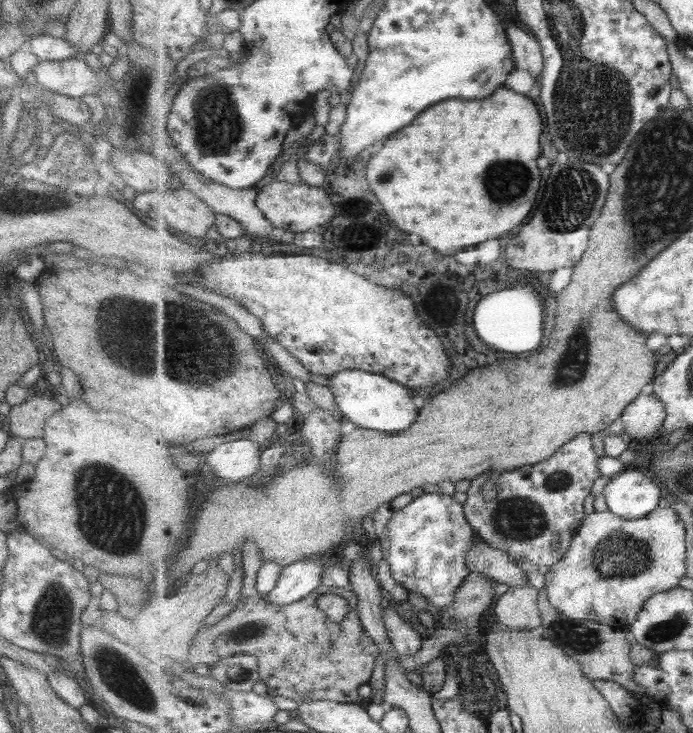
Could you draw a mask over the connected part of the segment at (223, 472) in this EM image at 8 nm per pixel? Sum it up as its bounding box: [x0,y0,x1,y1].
[205,438,263,482]

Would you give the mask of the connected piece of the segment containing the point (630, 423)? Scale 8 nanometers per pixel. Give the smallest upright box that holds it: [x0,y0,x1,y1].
[620,392,665,441]

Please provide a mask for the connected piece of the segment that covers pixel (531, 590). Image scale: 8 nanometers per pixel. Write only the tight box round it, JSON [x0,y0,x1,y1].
[496,585,541,630]

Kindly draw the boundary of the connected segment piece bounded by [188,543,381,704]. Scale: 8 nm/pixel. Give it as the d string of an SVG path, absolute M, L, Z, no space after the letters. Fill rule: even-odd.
M245 543L242 566L243 587L235 610L217 624L207 625L196 634L190 653L189 667L198 664L212 666L220 660L238 654L250 654L260 660L262 679L268 694L285 696L297 703L331 700L343 704L359 703L359 686L369 685L373 678L375 660L380 646L369 636L359 612L359 599L352 588L317 587L305 599L287 606L279 606L264 599L258 591L258 572L264 556L255 543ZM333 593L344 597L348 611L340 623L329 619L317 606L317 598Z

